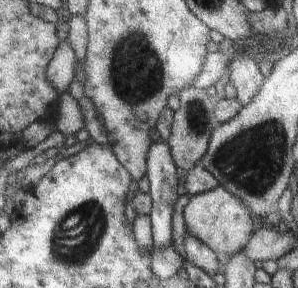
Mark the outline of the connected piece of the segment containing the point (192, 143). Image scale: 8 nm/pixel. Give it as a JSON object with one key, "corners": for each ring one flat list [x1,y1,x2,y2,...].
{"corners":[[192,86,182,90,179,99,180,107,175,112,172,135,167,142,171,147,171,154,177,167,189,172,196,164,200,163,206,153,209,153,210,140,214,130,221,123,215,114,216,101,208,96,206,90]]}

